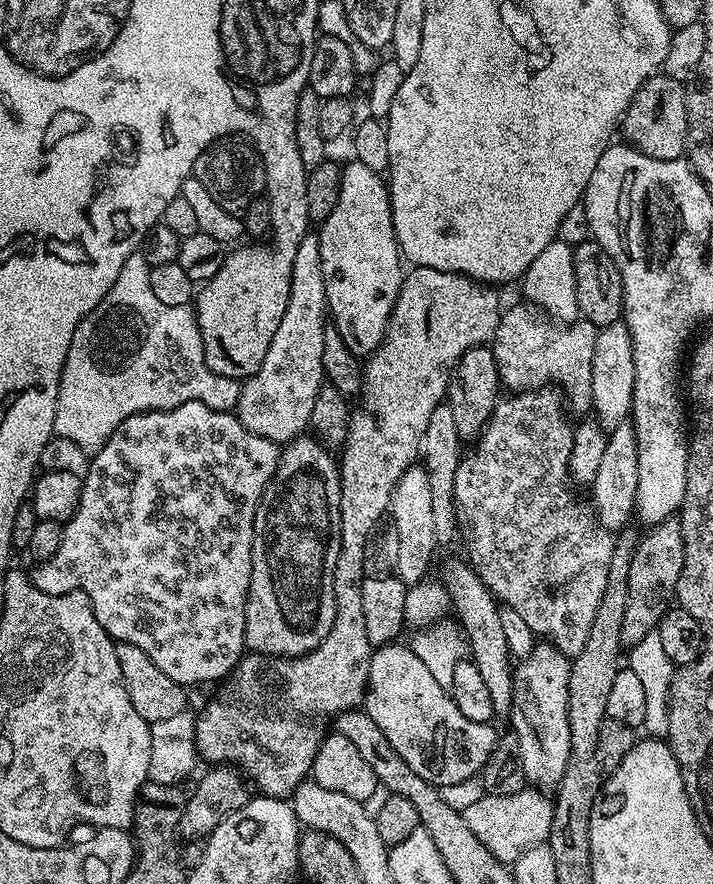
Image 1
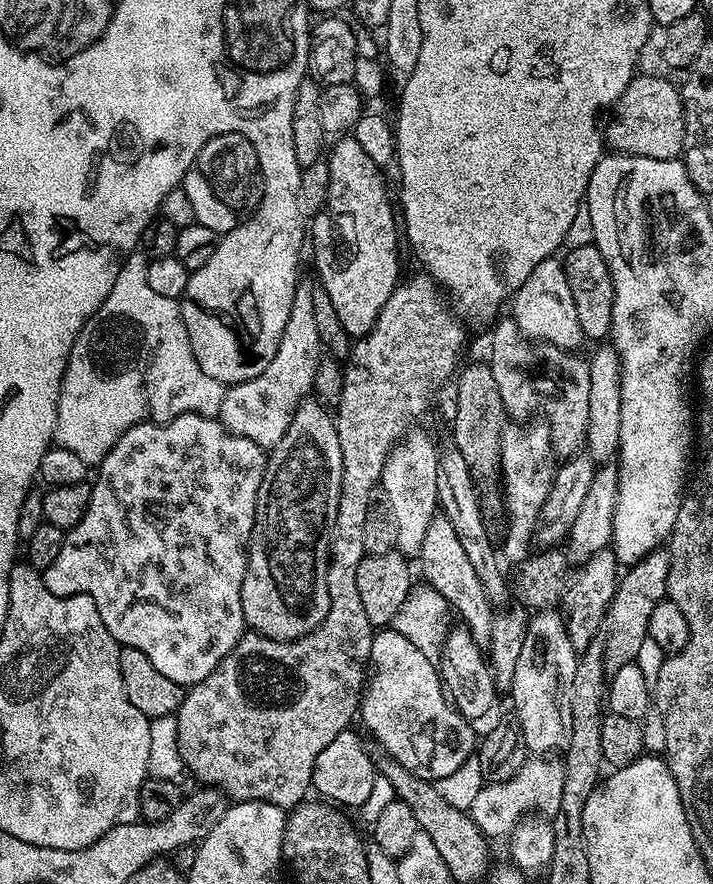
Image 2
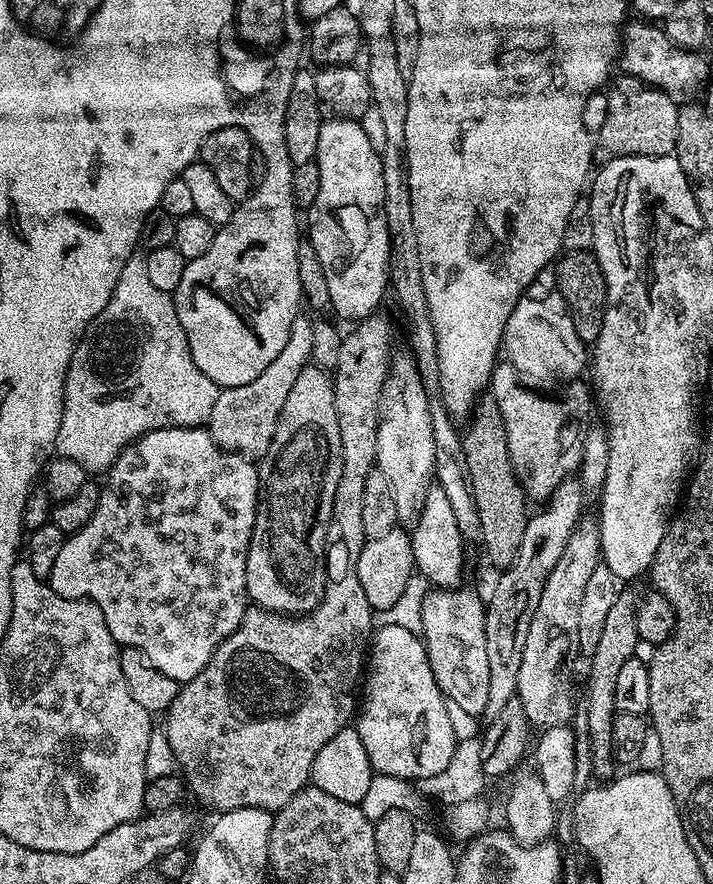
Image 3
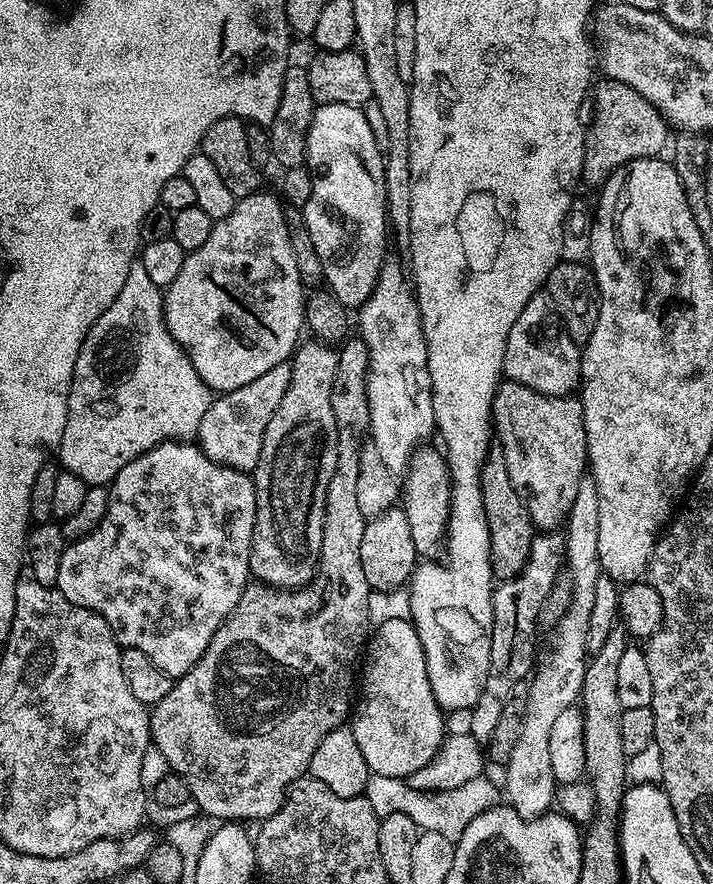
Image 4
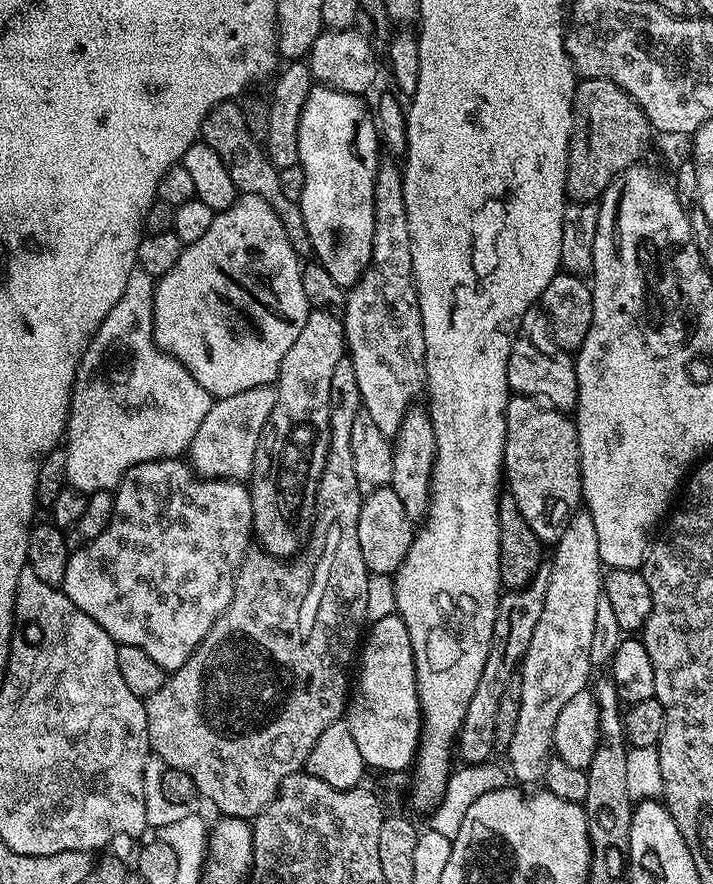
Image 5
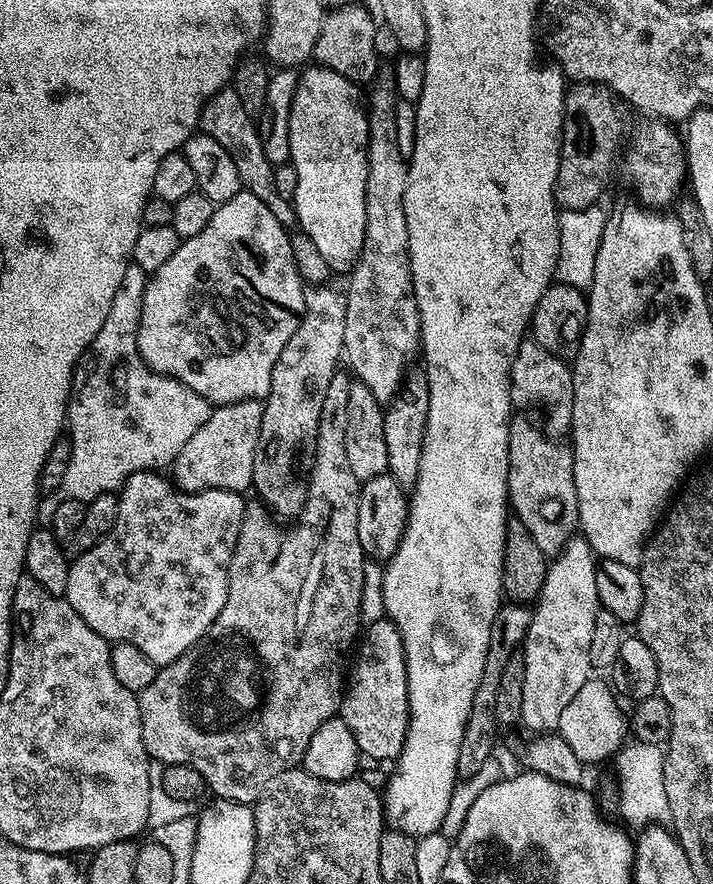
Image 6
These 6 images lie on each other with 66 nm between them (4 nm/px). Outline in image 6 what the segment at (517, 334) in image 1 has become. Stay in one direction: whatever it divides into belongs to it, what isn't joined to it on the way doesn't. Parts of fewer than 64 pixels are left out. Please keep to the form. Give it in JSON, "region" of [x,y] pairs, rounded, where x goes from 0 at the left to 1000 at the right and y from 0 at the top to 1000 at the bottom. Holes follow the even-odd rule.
{"region":[[[735,468],[719,469],[715,477],[715,527],[712,529],[712,564],[715,567],[717,578],[721,580],[722,587],[732,590],[732,595],[738,595],[738,600],[743,600],[749,613],[755,613],[755,618],[760,618],[764,629],[778,631],[794,618],[802,606],[809,605],[811,594],[813,592],[813,583],[811,581],[811,563],[808,562],[808,551],[805,550],[805,518],[802,517],[802,508],[795,501],[791,502],[790,497],[781,495],[778,492],[770,491],[762,483],[757,484],[746,475],[729,471]]]}

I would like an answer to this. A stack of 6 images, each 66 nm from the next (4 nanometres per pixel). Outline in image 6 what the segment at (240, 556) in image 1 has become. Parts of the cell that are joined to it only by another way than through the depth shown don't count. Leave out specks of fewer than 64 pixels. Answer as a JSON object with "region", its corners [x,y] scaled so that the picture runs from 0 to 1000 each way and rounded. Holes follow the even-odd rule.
{"region":[[[219,532],[189,534],[177,544],[173,552],[167,553],[165,586],[160,586],[160,595],[154,600],[154,604],[144,606],[132,619],[116,624],[114,629],[105,630],[97,637],[95,657],[88,675],[98,681],[98,686],[104,686],[104,690],[109,690],[115,704],[121,704],[121,708],[126,708],[126,713],[143,717],[146,723],[153,726],[182,726],[188,731],[194,731],[194,735],[199,735],[199,740],[205,740],[205,744],[210,744],[222,753],[229,753],[244,749],[255,740],[261,740],[261,735],[266,735],[266,731],[272,731],[272,726],[278,726],[283,722],[283,717],[289,717],[292,709],[306,699],[320,675],[323,631],[328,627],[328,618],[334,613],[334,600],[339,600],[345,566],[338,558],[324,557],[316,552],[290,552],[282,557],[258,557],[254,552],[247,551],[234,537],[230,537],[231,540],[224,537],[230,536]]]}

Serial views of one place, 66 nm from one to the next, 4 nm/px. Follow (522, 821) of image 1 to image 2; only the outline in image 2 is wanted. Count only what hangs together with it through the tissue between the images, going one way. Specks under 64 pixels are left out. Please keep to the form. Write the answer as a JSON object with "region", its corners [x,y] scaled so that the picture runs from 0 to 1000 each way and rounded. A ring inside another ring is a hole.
{"region":[[[780,857],[736,859],[725,873],[703,887],[680,886],[670,895],[662,914],[696,914],[696,941],[711,947],[717,938],[742,921],[756,920],[759,924],[773,925],[783,921],[783,912],[788,908],[788,889],[791,888],[791,867]]]}

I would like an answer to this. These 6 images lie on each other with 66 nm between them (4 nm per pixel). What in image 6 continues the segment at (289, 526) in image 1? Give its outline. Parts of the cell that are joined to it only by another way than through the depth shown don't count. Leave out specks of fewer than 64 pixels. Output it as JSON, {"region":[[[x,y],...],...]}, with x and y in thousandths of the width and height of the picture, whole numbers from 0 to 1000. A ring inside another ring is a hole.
{"region":[[[438,324],[426,333],[426,354],[418,373],[407,378],[407,387],[396,391],[384,423],[379,423],[379,441],[369,454],[370,467],[365,498],[356,514],[353,552],[383,585],[415,584],[426,578],[432,562],[431,542],[443,521],[446,482],[452,473],[452,454],[457,437],[474,420],[482,397],[485,373],[485,335],[461,324]]]}

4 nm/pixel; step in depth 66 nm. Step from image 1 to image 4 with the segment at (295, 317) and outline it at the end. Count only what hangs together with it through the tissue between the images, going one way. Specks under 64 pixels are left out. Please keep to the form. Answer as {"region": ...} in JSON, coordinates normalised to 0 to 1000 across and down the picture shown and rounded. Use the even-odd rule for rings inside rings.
{"region":[[[408,411],[391,412],[384,414],[384,419],[373,419],[373,423],[356,428],[356,432],[345,432],[345,437],[334,441],[304,447],[283,473],[278,490],[279,507],[300,523],[331,529],[335,534],[352,535],[367,514],[373,482],[379,482],[384,464],[390,464],[396,450],[401,450],[408,417]]]}

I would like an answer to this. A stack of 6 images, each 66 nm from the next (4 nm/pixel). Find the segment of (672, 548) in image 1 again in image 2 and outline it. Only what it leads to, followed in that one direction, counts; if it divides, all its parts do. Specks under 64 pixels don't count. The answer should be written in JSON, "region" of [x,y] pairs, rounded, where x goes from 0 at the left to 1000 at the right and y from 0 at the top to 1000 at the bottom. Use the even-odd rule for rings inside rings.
{"region":[[[921,622],[906,627],[893,638],[885,639],[881,647],[868,653],[864,671],[853,688],[850,709],[844,715],[847,726],[847,758],[857,762],[872,758],[872,753],[888,750],[892,741],[900,735],[909,723],[912,695],[917,695],[917,686],[937,672],[937,650],[940,649],[940,631],[935,623]]]}

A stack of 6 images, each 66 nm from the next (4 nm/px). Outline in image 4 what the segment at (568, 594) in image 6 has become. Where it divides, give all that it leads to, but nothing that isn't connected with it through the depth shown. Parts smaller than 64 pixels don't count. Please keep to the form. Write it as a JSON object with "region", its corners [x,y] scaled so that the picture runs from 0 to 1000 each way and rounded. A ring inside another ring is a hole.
{"region":[[[827,541],[813,544],[811,560],[799,577],[791,597],[791,622],[795,646],[799,645],[799,671],[795,686],[776,707],[769,734],[759,736],[739,775],[738,800],[727,839],[715,852],[707,873],[705,899],[711,908],[734,928],[748,928],[763,922],[778,908],[783,885],[776,880],[771,853],[771,829],[778,813],[790,803],[804,800],[812,791],[816,767],[820,766],[825,736],[822,717],[826,715],[827,693],[833,686],[837,654],[844,650],[839,631],[839,554]]]}

